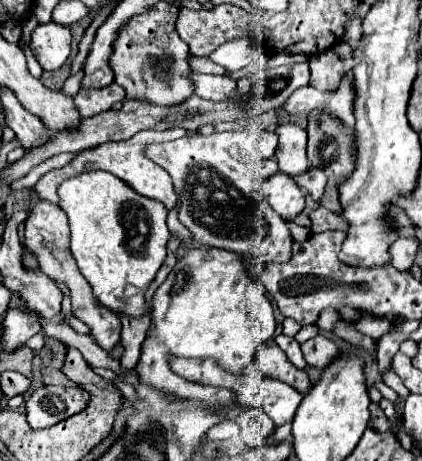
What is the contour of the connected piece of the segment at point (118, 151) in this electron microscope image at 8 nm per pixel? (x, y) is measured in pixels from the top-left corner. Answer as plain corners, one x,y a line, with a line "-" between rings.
172,128
171,130
156,131
156,130
144,130
138,132
133,138
129,140
123,140
123,142
105,142
97,148
89,148
85,152
81,152
71,164
67,164
65,168
61,170
51,170
49,174
41,176
41,180
35,184
35,192
41,200
47,200
51,204
59,204
59,196
57,196
57,188
63,180
69,180
71,176
77,176
81,172
89,172
89,170
105,170
105,172
111,172
113,176
121,178
127,186
131,186
137,194
145,196
145,198
153,198
157,202
161,202
167,210
171,210
175,204
177,204
177,196
173,192
173,182
171,182
171,176
161,168
157,166
153,160
149,160
145,156
145,148
149,144
155,144
155,142
168,142
181,138
187,134
184,128

